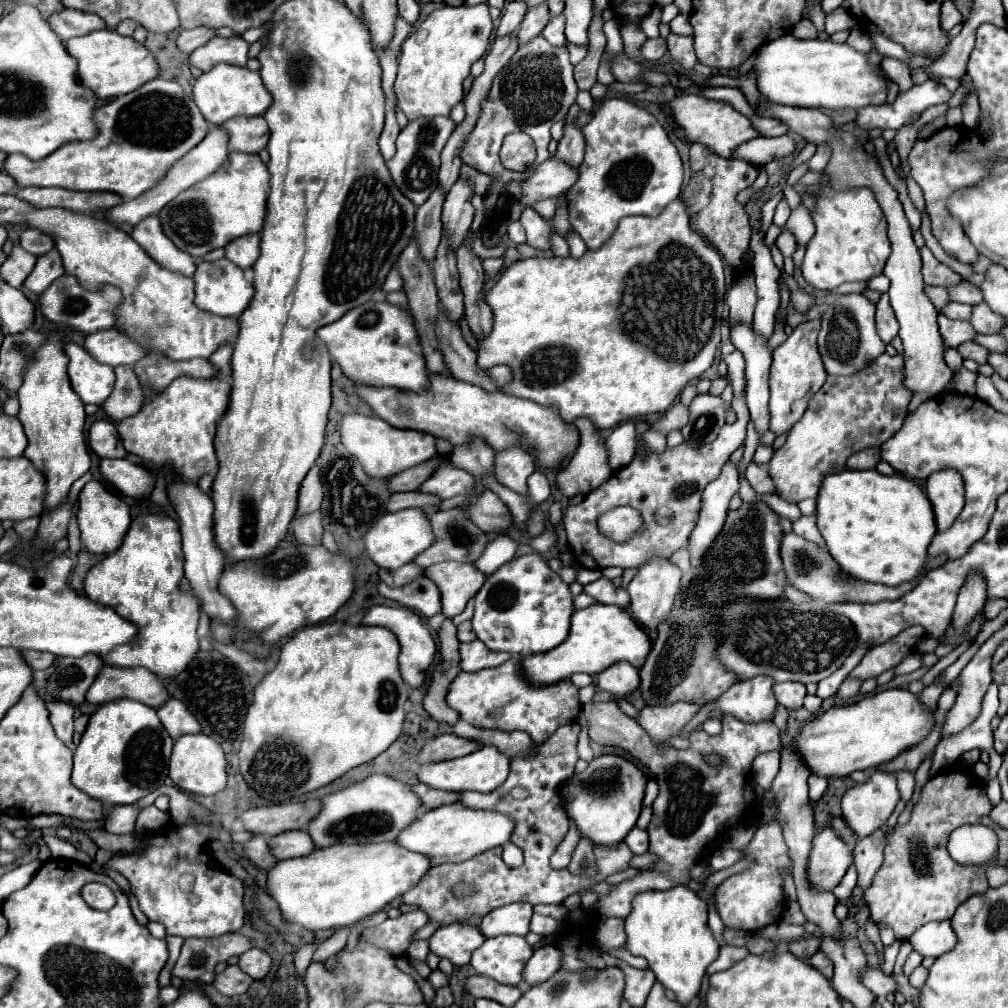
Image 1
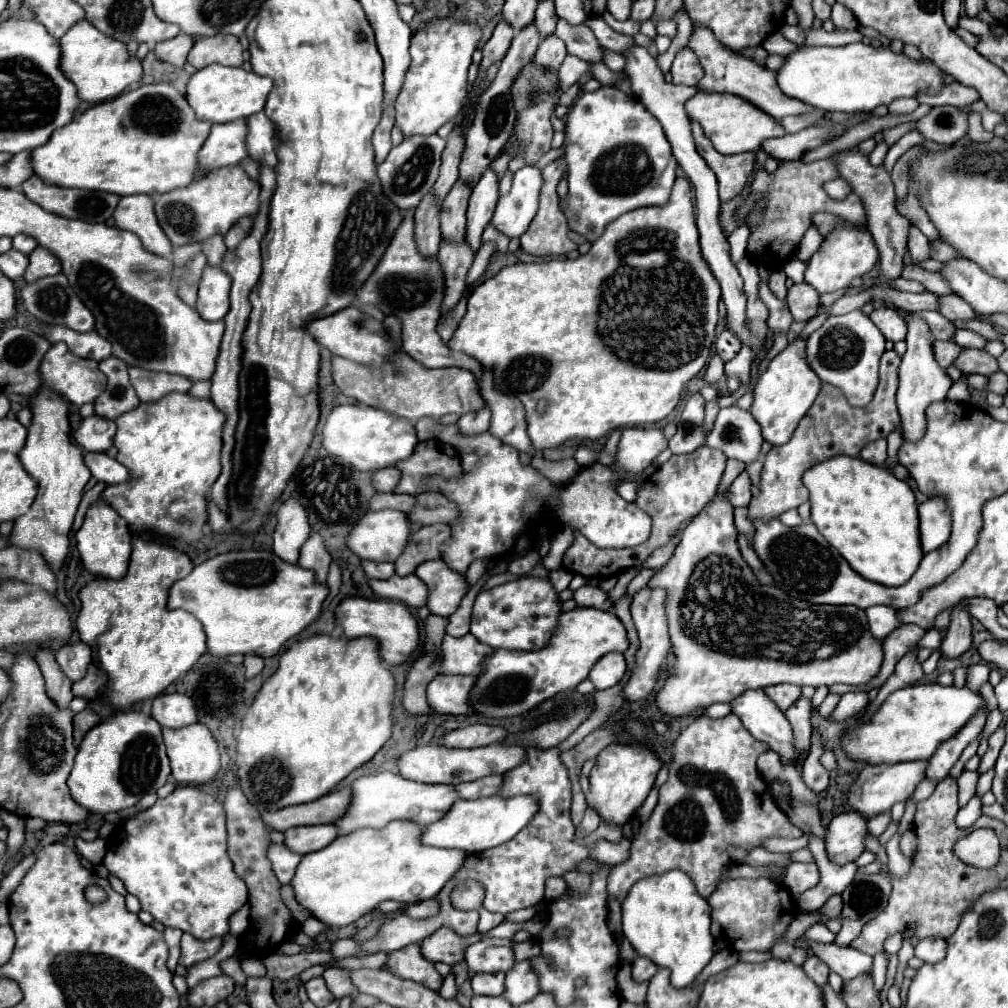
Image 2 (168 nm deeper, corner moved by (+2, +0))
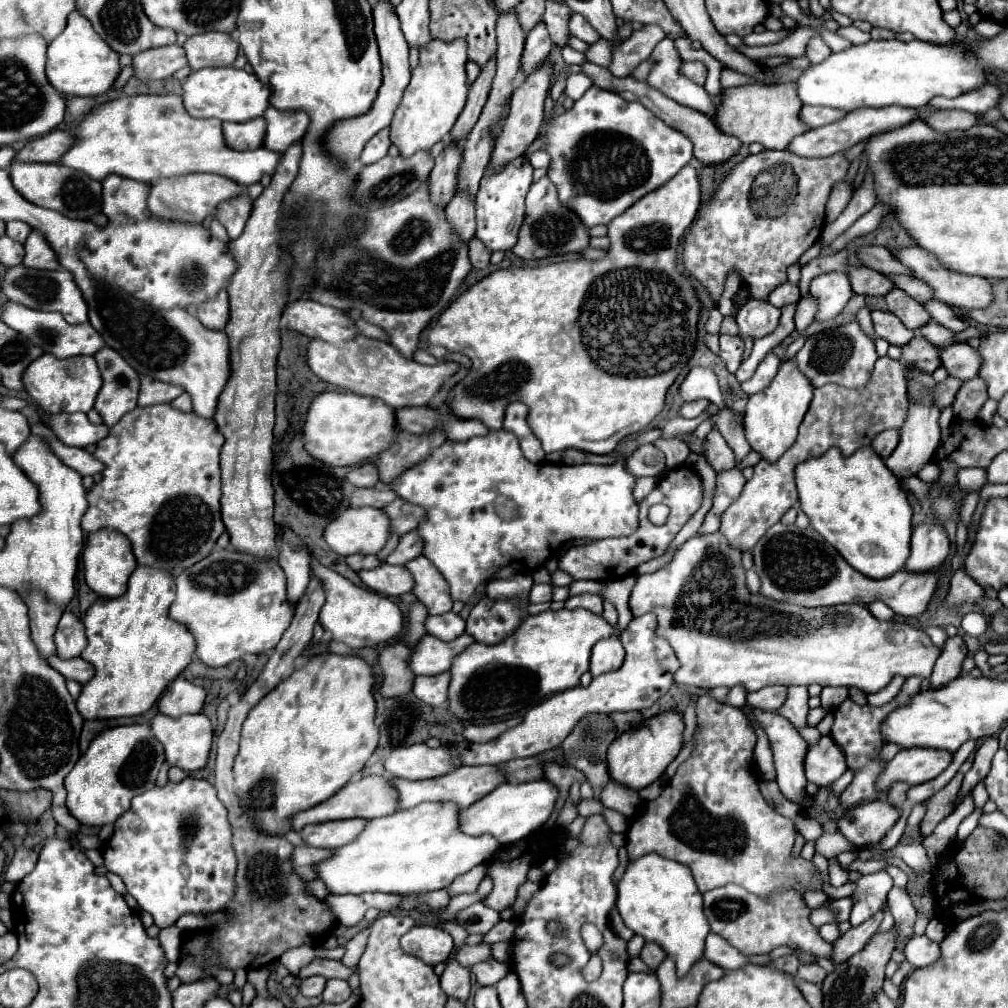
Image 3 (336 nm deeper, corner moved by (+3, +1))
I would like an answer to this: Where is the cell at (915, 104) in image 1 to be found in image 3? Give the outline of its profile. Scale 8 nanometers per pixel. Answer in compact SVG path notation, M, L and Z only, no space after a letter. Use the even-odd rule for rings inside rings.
M983 86L983 88L975 88L969 90L957 98L943 98L937 96L929 102L929 108L953 108L953 110L965 110L965 112L987 112L989 108L997 106L999 102L999 90L993 86Z

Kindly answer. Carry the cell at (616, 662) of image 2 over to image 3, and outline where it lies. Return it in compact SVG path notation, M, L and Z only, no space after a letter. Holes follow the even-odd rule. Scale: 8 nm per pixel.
M619 630L613 638L605 638L603 642L597 642L597 646L591 652L591 674L593 678L605 674L605 672L613 672L619 670L625 658L625 650L621 646L619 640Z

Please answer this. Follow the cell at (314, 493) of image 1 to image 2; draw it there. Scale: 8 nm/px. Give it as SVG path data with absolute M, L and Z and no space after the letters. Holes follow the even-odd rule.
M288 499L280 505L278 513L278 527L274 531L274 553L280 555L288 563L298 561L298 551L302 543L310 537L310 525L306 511L294 499Z

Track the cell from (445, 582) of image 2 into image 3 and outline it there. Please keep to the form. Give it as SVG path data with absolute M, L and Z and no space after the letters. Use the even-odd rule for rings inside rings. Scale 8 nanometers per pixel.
M419 556L405 566L415 578L413 594L427 606L429 614L445 614L453 608L449 584L445 584L443 574L433 566L433 562Z

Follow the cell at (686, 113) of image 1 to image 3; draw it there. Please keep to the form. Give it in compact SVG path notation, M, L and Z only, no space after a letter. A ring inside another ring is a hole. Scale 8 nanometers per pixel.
M793 82L785 86L737 86L737 88L725 88L721 92L715 120L719 122L719 130L727 136L735 136L743 144L759 142L769 150L785 150L787 144L803 134L807 126L797 120L797 110L801 110L801 100L797 98Z

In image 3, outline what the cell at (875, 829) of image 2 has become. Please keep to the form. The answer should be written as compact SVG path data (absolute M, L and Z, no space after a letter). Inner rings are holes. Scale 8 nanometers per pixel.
M895 782L891 786L891 792L887 794L887 804L893 804L893 808L901 808L905 802L905 794L907 794L907 786L905 782Z

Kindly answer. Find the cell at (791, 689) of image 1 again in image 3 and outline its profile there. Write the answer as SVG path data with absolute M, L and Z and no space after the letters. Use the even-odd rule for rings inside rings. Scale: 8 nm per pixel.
M787 686L761 688L753 694L747 694L747 706L759 710L779 710L785 702L785 696L787 696Z

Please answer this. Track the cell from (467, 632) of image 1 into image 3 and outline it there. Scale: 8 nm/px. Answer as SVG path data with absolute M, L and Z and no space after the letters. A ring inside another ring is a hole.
M447 612L441 616L427 618L427 634L437 636L441 640L453 640L463 632L465 632L465 620L461 618L461 614Z

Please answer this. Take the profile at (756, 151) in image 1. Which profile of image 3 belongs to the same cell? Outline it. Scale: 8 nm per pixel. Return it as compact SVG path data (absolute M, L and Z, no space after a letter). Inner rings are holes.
M889 106L889 108L857 108L857 110L847 112L837 122L831 122L831 124L821 126L821 128L807 130L805 134L793 138L791 144L787 146L787 150L793 152L793 154L797 154L797 156L809 156L809 158L831 156L831 154L835 154L839 150L849 150L851 146L855 146L857 142L861 142L865 138L871 138L873 134L887 132L887 130L899 128L903 124L909 124L911 120L919 118L921 114L923 112L919 112L919 110L905 110L905 108L899 108L899 106Z

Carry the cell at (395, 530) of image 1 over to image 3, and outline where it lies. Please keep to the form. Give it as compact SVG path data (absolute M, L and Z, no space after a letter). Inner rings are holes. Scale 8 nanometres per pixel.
M351 508L325 528L325 540L341 556L379 554L391 534L391 518L379 508Z

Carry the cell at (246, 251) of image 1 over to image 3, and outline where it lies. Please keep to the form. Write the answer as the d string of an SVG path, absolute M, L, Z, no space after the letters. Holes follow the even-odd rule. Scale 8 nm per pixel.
M241 194L239 198L233 198L219 206L217 220L227 228L227 234L231 240L239 238L239 234L243 232L245 222L249 220L249 214L251 214L251 202L253 200L247 194Z

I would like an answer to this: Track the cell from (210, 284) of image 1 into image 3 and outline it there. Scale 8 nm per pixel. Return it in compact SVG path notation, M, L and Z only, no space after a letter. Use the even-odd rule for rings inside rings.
M221 290L215 298L211 298L207 302L201 302L197 306L197 318L207 328L223 330L227 320L229 320L229 298L227 298L227 292Z

